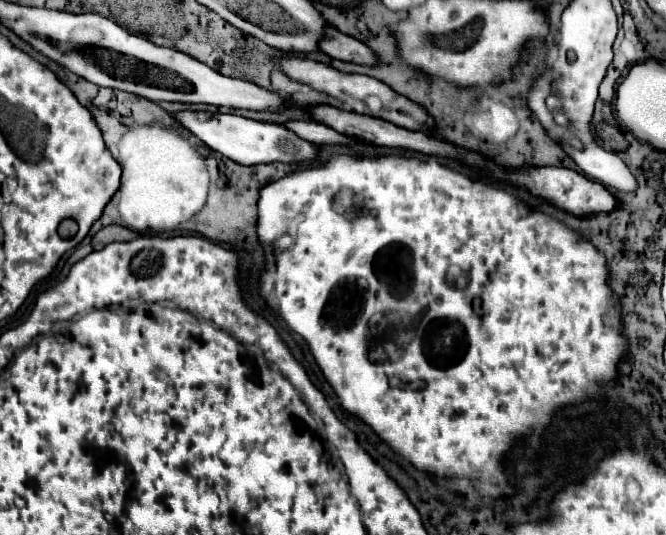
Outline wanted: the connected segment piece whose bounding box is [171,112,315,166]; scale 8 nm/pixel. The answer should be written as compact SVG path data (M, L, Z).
M175 112L171 114L181 126L185 126L191 134L195 134L203 144L211 150L243 164L271 164L271 162L305 162L315 158L315 146L307 140L299 138L291 130L279 124L267 124L249 120L235 114L221 114L221 112Z

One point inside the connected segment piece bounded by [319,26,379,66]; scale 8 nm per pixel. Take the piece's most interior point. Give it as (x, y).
(340, 46)

